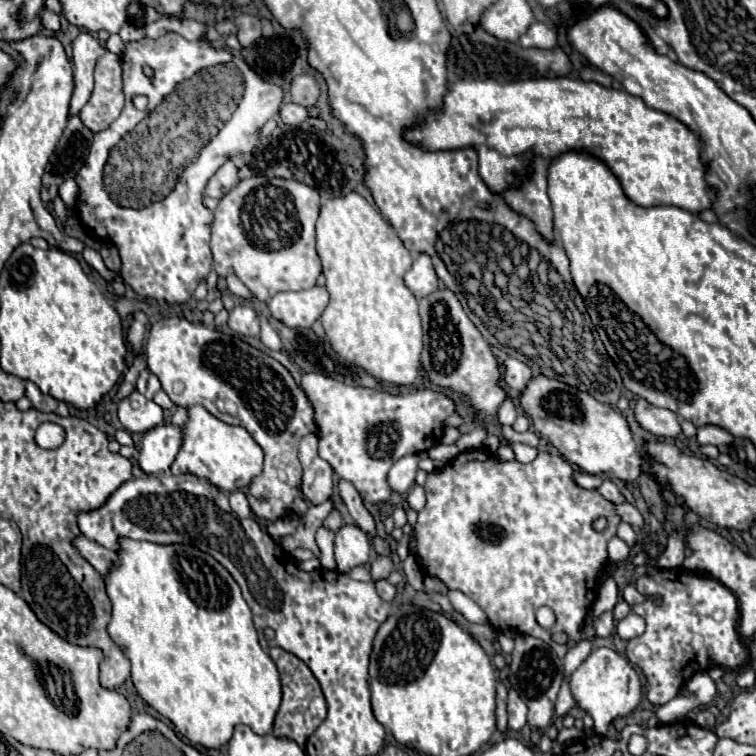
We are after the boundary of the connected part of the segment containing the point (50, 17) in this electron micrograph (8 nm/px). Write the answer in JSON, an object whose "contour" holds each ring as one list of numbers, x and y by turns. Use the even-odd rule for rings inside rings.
{"contour":[[44,8,44,10,42,10,40,20,42,20,42,26,44,26,46,30,50,30,50,32,54,32,54,34,58,34,58,32,60,32,60,16,58,16,56,12,52,12,52,10]]}

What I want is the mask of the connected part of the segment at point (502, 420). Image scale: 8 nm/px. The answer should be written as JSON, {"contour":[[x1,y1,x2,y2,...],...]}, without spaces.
{"contour":[[511,398,506,400,500,406,498,411,498,422,503,426,511,426,517,418,517,411]]}

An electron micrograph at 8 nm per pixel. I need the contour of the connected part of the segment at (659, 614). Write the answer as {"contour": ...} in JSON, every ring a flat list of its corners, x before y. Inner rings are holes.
{"contour":[[684,568,652,570,636,580,636,590,642,594,658,594,664,598,664,602,660,606,654,606,650,600,632,606,632,612,646,620,646,632,638,638,628,640,628,648,626,648,628,660,646,678,644,686,646,686,646,698,650,704,662,706,662,704,670,702,682,690,686,680,690,680,698,672,706,672,714,666,722,666,726,670,736,670,738,666,742,666,746,662,748,652,740,642,740,634,736,632,736,620,738,620,736,596,732,596,732,592,728,592,728,588,724,588,718,580,712,580,706,576,696,576],[638,644,646,644,650,650,636,650]]}

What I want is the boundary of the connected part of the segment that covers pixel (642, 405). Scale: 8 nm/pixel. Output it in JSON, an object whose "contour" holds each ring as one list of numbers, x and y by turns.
{"contour":[[640,398,634,406,634,418,636,422,648,430,654,436,662,438,676,438,680,434,680,424,678,416,666,408,656,408,650,406,644,398]]}

